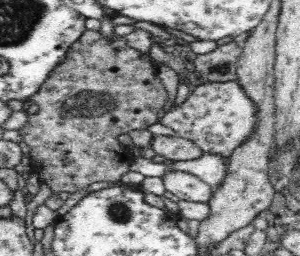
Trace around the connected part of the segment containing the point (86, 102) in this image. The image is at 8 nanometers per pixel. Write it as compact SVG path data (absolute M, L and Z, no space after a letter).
M85 30L80 35L80 38L71 44L70 48L66 51L64 60L53 68L48 78L38 89L38 92L35 92L31 96L30 99L33 104L38 105L39 110L35 114L30 114L26 126L19 130L23 141L30 146L30 166L34 172L38 172L40 180L45 182L51 190L57 194L60 192L73 193L93 182L118 182L120 177L129 171L129 164L135 159L135 155L132 154L132 149L120 144L116 137L130 130L147 129L149 126L157 124L158 111L160 111L164 104L166 104L166 101L170 99L165 86L161 82L161 78L158 78L157 72L160 69L162 69L162 66L156 65L149 54L142 53L135 48L130 48L129 44L126 44L122 36L115 34L115 37L108 39L108 37L105 37L100 32Z

